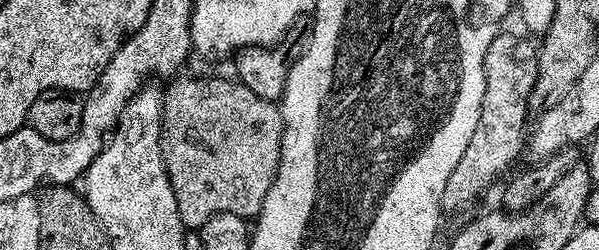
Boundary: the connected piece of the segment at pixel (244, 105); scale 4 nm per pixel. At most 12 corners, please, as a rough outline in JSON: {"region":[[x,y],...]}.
{"region":[[173,79],[162,159],[182,225],[257,219],[282,112],[243,82]]}

